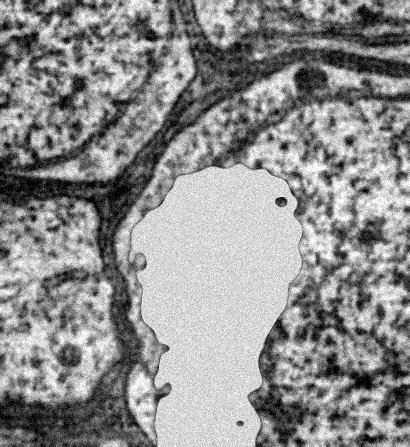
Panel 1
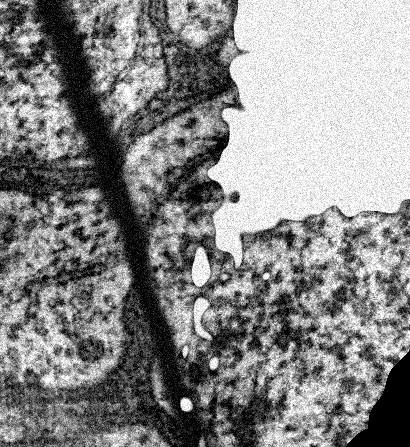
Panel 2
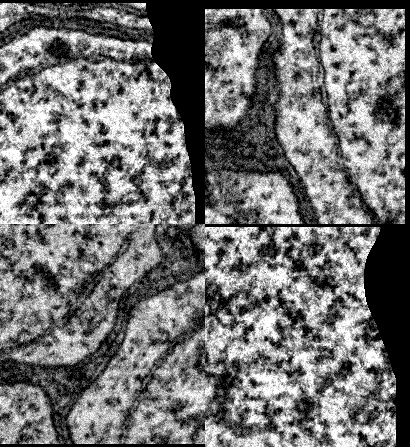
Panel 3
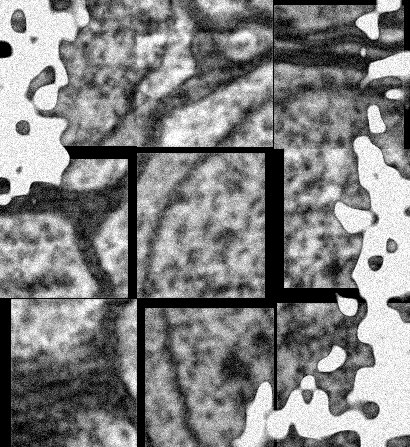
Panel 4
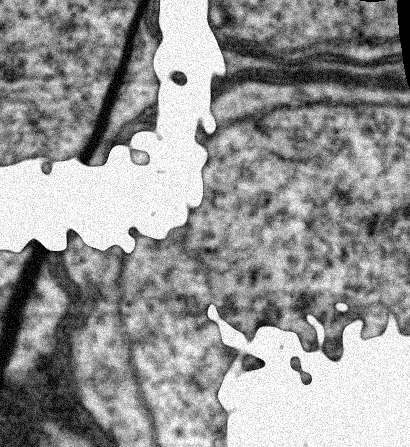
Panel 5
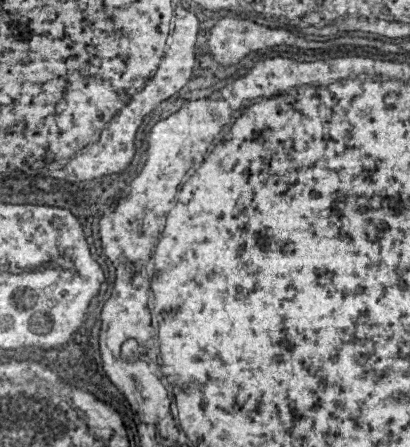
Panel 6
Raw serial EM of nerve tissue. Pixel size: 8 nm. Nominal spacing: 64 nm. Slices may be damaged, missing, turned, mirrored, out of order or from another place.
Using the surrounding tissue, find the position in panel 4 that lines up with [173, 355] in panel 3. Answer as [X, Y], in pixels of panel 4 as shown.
[202, 173]

